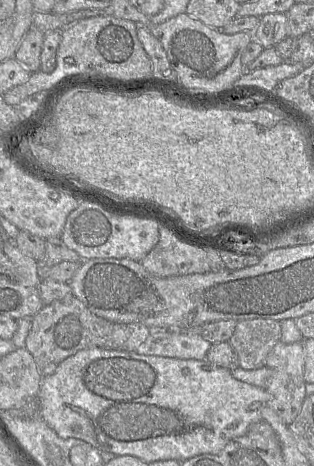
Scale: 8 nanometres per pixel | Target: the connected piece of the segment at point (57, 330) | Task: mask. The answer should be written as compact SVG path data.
M74 295L56 300L32 318L25 348L33 356L43 377L55 372L58 365L79 350L100 347L112 350L135 351L151 334L151 329L142 323L114 323L92 312Z

